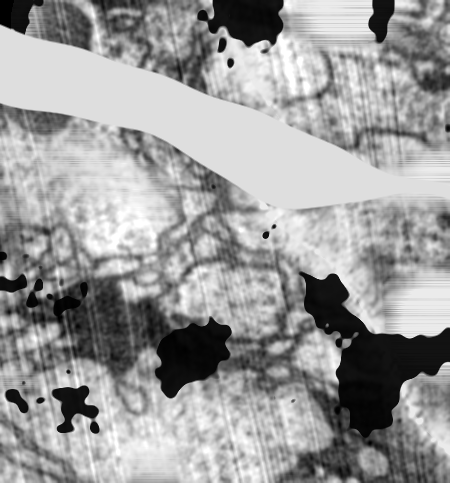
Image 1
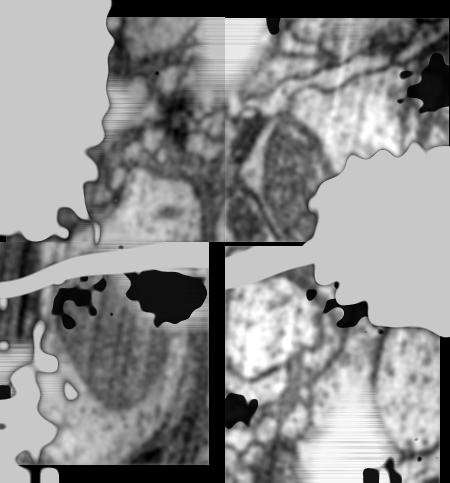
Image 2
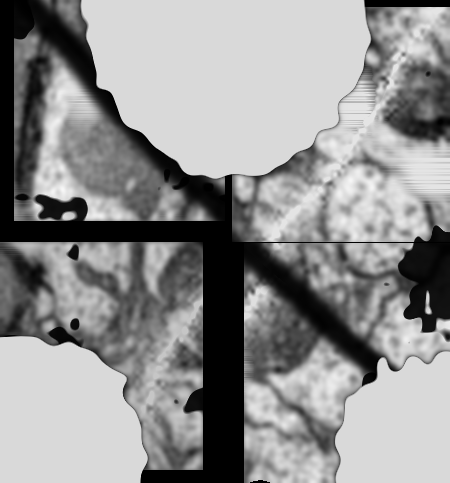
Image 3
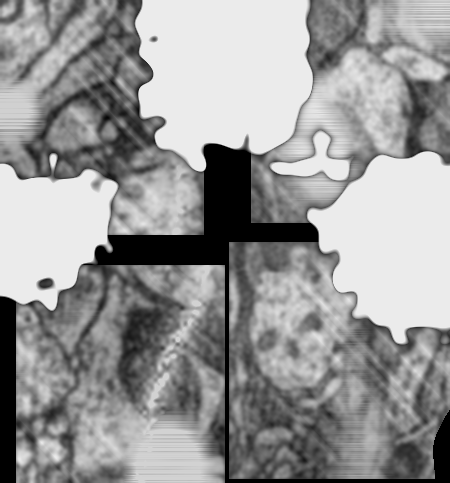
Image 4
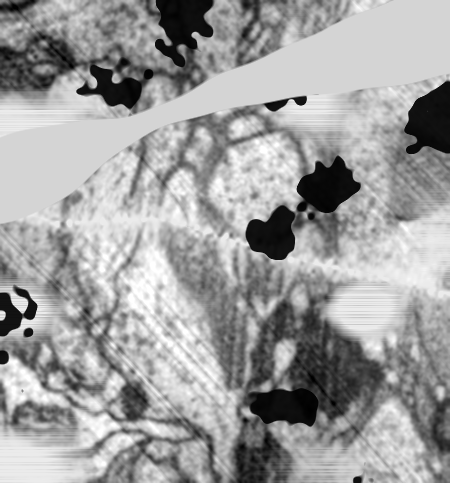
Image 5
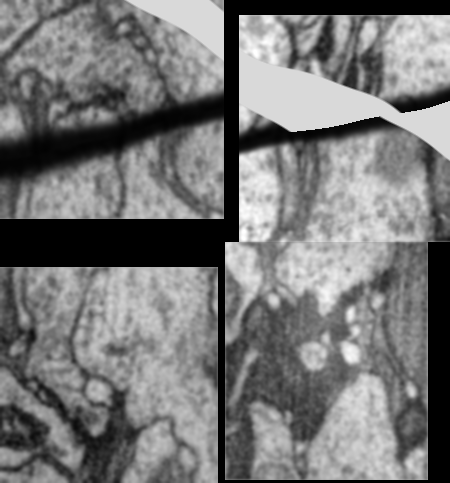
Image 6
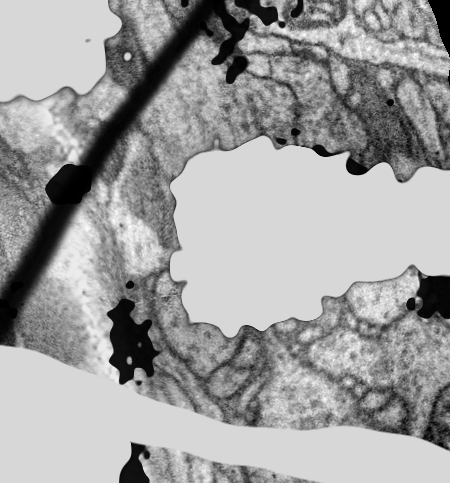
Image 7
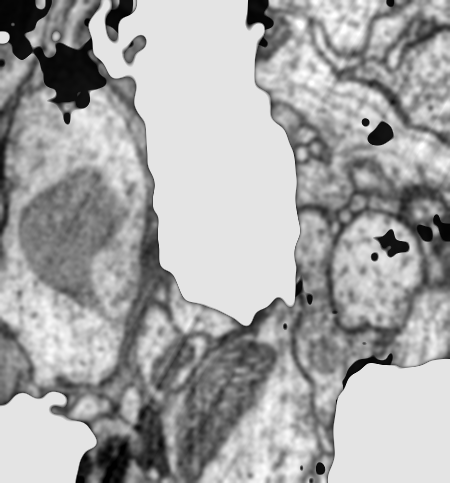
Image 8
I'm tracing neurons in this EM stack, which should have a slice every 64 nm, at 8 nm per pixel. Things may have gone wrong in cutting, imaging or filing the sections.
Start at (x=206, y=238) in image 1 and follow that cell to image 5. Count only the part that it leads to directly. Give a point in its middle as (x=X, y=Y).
(x=237, y=128)

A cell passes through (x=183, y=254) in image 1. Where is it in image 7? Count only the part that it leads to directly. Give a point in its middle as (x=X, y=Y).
(x=227, y=380)

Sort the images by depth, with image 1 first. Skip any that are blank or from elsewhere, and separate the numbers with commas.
1, 6, 7, 5, 8, 2, 3, 4

